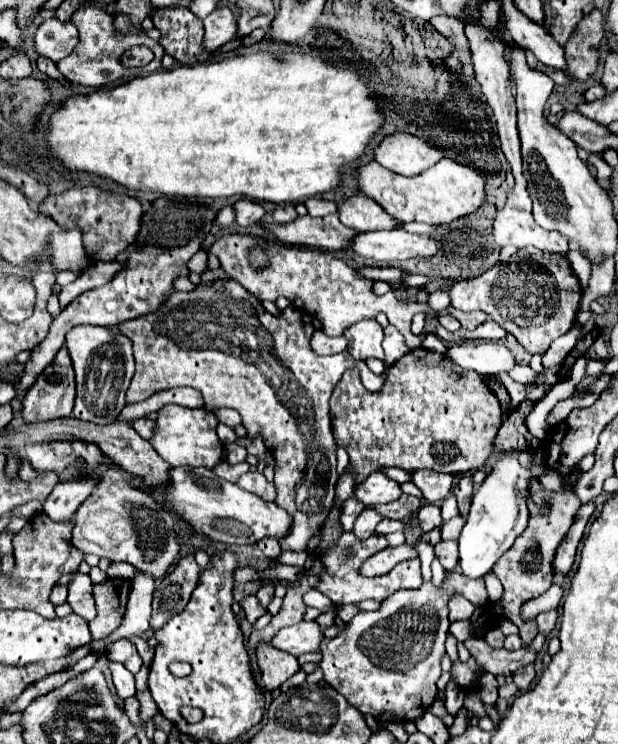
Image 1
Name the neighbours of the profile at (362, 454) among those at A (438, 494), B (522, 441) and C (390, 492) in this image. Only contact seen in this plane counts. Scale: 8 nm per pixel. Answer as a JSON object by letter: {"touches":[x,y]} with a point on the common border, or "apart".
{"A":{"touches":[434,470]},"B":{"touches":[497,432]},"C":{"touches":[367,477]}}

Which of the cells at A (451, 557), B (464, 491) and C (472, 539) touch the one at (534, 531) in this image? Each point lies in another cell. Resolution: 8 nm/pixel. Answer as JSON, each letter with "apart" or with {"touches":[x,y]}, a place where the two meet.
{"A":"apart","B":"apart","C":{"touches":[515,538]}}

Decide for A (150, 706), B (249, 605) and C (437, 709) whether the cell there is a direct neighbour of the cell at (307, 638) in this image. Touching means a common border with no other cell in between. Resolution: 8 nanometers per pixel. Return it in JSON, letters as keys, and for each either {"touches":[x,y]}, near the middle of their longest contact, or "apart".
{"A":"apart","B":"apart","C":"apart"}

